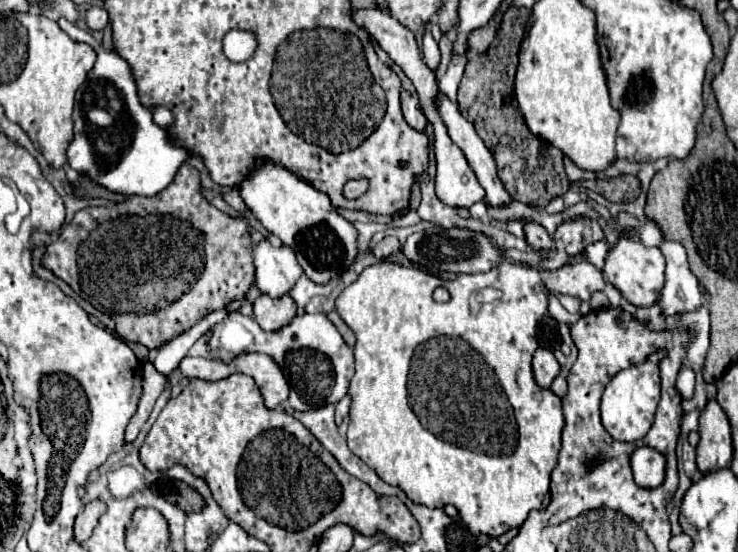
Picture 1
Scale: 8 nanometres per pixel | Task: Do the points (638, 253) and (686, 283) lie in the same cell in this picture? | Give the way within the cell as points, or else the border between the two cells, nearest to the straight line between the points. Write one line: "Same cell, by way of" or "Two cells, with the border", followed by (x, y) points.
Two cells, with the border (658, 248), (660, 249), (660, 252), (664, 255), (666, 263), (665, 284), (658, 300)

